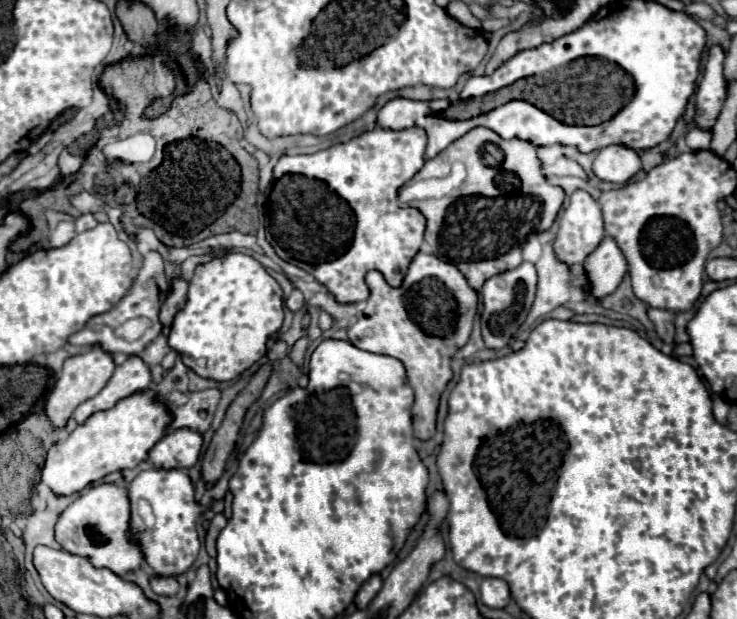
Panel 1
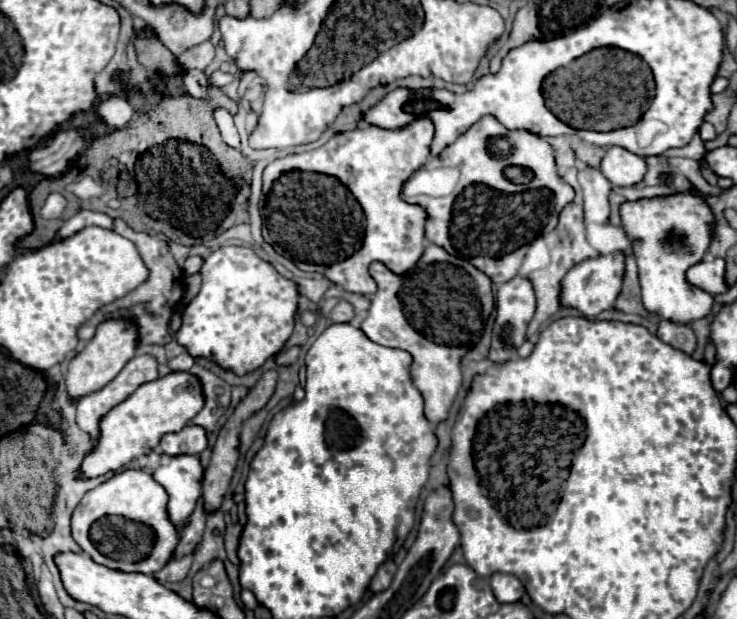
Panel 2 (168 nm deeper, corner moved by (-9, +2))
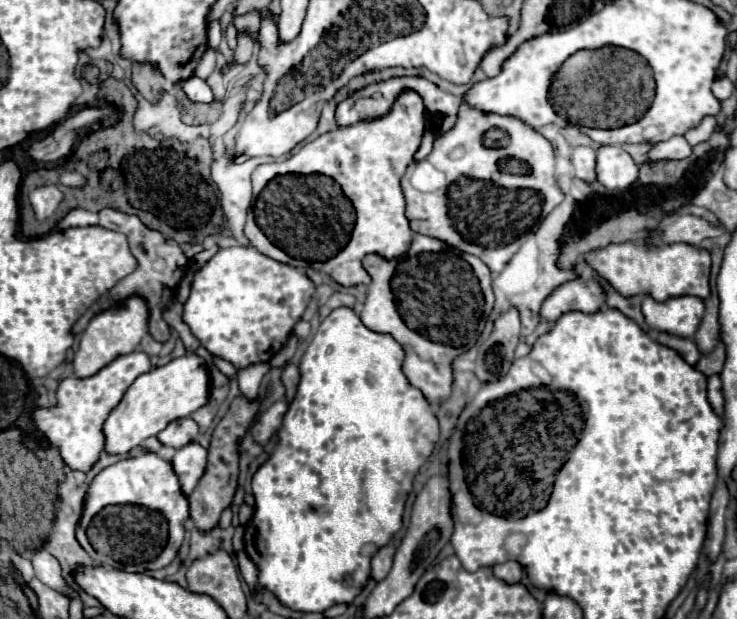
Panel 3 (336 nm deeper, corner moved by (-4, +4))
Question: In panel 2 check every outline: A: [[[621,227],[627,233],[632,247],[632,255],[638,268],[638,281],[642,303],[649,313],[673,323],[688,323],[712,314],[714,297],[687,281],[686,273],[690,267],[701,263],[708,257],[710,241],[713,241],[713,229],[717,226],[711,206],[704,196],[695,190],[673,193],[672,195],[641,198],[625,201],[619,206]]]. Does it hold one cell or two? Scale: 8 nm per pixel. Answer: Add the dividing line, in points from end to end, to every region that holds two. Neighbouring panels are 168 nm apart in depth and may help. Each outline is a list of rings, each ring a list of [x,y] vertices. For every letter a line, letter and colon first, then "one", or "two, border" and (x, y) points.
A: one

